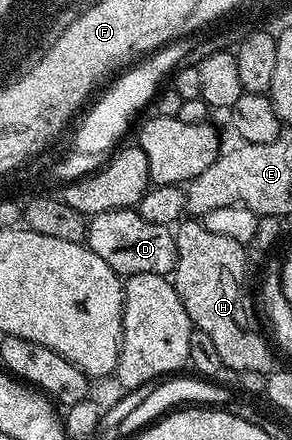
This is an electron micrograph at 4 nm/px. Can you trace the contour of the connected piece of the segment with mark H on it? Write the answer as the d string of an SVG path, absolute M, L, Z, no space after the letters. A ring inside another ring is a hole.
M201 221L190 222L194 223L183 222L174 236L178 263L172 272L172 282L191 324L208 333L220 352L223 368L231 367L235 373L251 371L269 375L276 367L276 351L264 327L262 332L258 324L256 299L250 296L250 279L246 276L247 248L232 241L232 237L211 233Z

